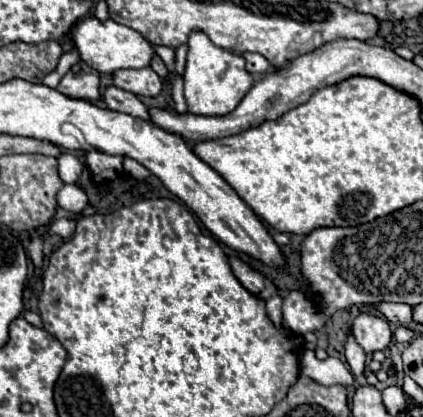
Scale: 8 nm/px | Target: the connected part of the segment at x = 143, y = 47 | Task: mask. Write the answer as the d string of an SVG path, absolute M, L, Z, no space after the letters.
M90 16L90 18L84 18L82 22L76 22L70 32L70 42L78 48L80 60L84 60L88 66L92 66L98 72L108 72L108 74L112 74L114 70L120 70L120 68L150 66L150 60L154 56L152 44L142 34L138 34L136 30L130 30L128 26L118 24L110 18L100 22L98 18Z

